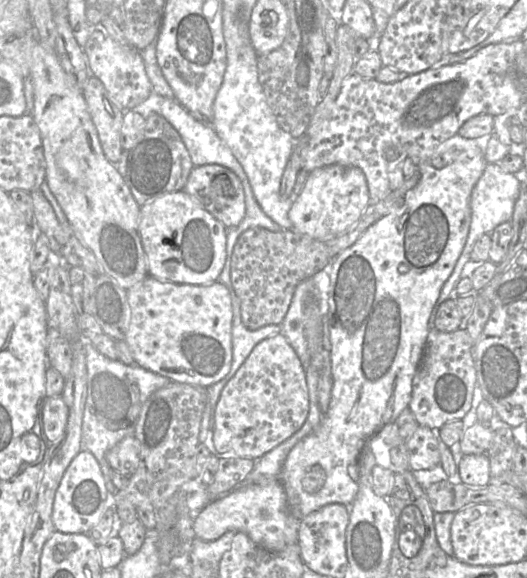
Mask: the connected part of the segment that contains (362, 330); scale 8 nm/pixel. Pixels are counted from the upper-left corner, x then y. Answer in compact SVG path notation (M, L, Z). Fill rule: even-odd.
M479 148L461 151L453 163L442 169L434 168L430 162L420 162L418 165L418 183L413 189L406 192L403 204L400 207L395 207L386 216L371 225L352 246L345 249L332 260L329 266L330 287L328 299L328 328L331 343L330 361L332 371L330 402L317 429L301 439L289 451L278 476L285 489L289 509L297 519L300 520L327 504L339 503L349 506L354 501L359 489L359 483L348 473L349 465L358 462L365 447L369 447L370 449L370 440L384 425L394 421L404 409L408 408L412 394L412 380L421 362L427 336L431 328L429 319L439 298L441 289L451 275L464 248L471 224L471 196L486 165L485 155Z

